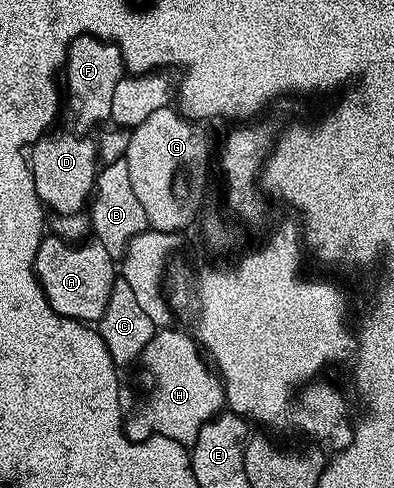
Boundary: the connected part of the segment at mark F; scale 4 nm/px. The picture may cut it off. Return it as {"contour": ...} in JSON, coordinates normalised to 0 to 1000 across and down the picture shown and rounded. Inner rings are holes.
{"contour":[[[190,74],[173,90],[173,107],[162,115],[157,180],[173,186],[173,221],[193,236],[190,268],[203,275],[231,273],[241,254],[284,238],[289,182],[299,168],[320,154],[315,141],[317,109],[307,107],[297,90],[279,90],[272,82],[251,82],[244,74]]]}

